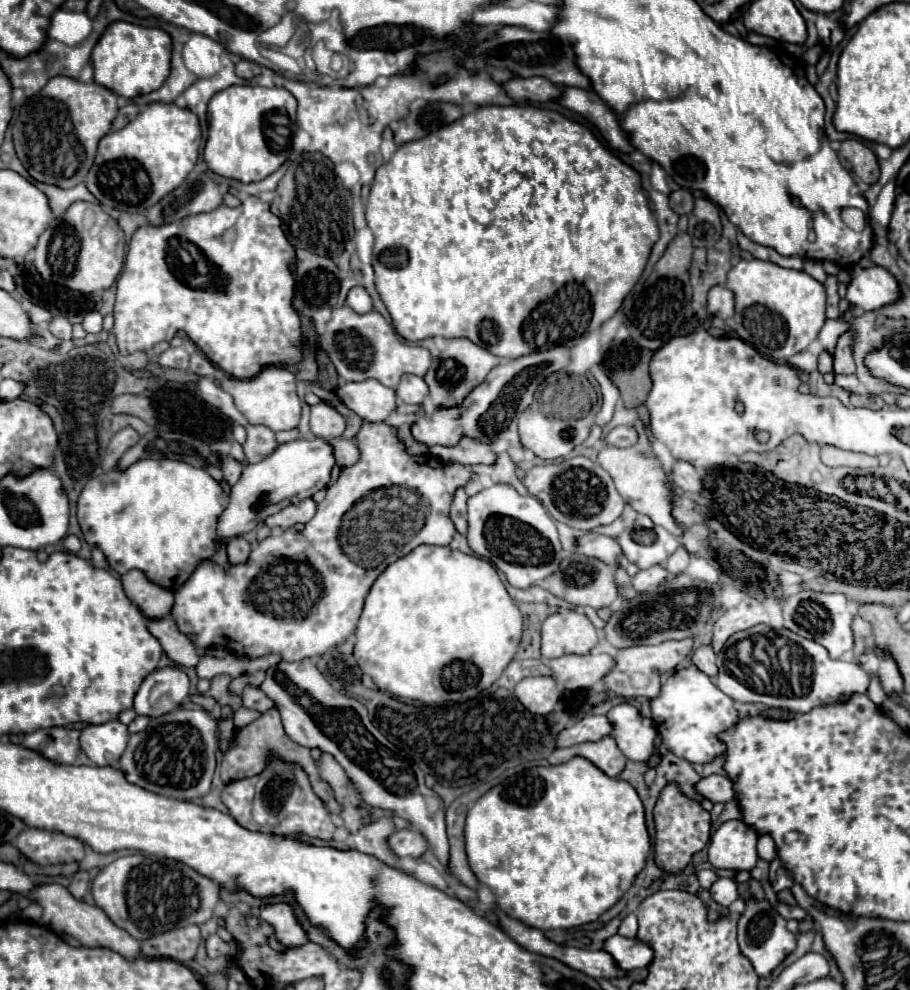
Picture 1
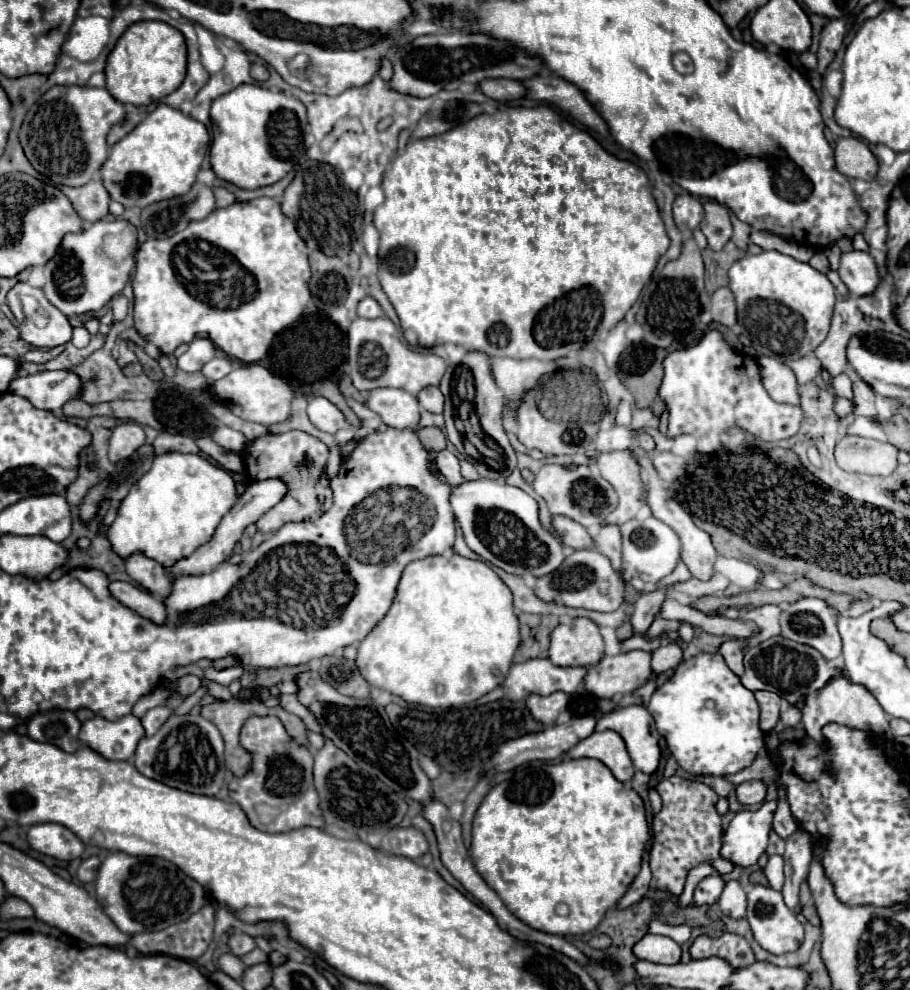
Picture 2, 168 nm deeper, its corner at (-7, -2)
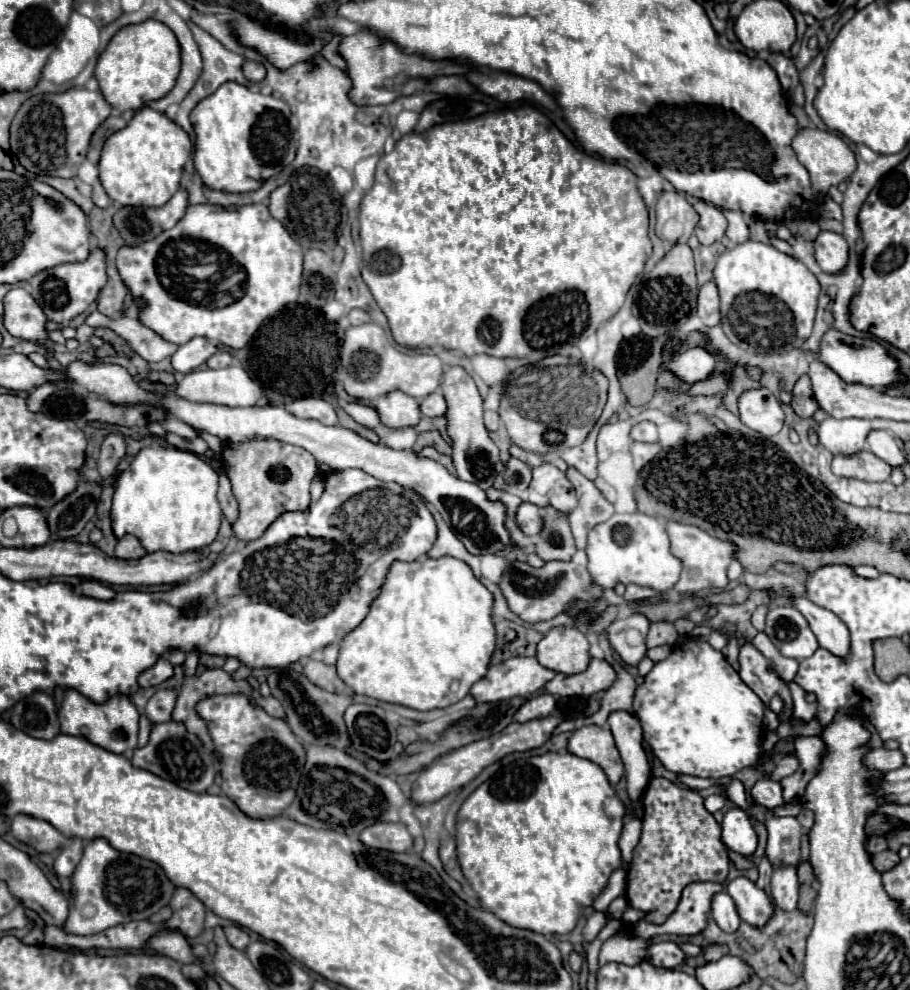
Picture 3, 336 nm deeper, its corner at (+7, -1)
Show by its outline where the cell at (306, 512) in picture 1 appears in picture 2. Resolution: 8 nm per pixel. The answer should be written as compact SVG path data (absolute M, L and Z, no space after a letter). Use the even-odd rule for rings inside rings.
M288 431L282 435L264 435L256 441L252 441L244 453L244 465L248 469L248 475L252 481L260 481L260 479L268 479L268 477L280 477L288 483L290 491L284 497L282 503L278 503L274 509L270 509L258 523L258 531L260 533L274 533L278 531L282 525L292 523L292 521L306 521L310 517L314 517L314 513L318 511L320 503L316 499L316 491L314 485L322 473L322 467L328 459L328 447L318 441L316 437L304 433L304 431ZM304 455L308 455L312 459L310 467L300 467L300 461L304 459Z

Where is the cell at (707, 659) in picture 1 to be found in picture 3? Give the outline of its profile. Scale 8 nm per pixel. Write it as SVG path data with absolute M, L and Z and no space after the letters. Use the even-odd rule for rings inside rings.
M750 642L740 648L739 674L742 680L760 696L760 694L778 694L784 702L784 708L780 712L780 720L786 722L792 718L792 696L788 690L788 684L776 674L770 660L758 652Z

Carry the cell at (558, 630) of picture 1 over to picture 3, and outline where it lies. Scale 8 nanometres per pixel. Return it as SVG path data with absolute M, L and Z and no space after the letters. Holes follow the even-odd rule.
M552 628L538 644L538 662L560 674L584 672L590 654L588 638L578 628Z

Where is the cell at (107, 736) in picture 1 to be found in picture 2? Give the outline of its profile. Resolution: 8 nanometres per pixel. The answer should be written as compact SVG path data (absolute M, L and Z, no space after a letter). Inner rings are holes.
M124 715L118 721L94 717L80 729L80 743L100 753L104 759L128 761L132 759L138 741L144 737L144 727L134 715Z

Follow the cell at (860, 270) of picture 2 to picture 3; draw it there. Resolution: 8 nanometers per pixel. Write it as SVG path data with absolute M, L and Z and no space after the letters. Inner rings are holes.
M820 230L814 244L814 256L824 272L840 272L848 264L848 244L844 236Z

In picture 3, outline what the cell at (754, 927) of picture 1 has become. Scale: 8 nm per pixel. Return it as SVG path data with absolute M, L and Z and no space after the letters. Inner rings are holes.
M738 876L728 886L726 892L738 908L740 920L762 928L774 912L774 904L764 890L760 890L750 878Z

